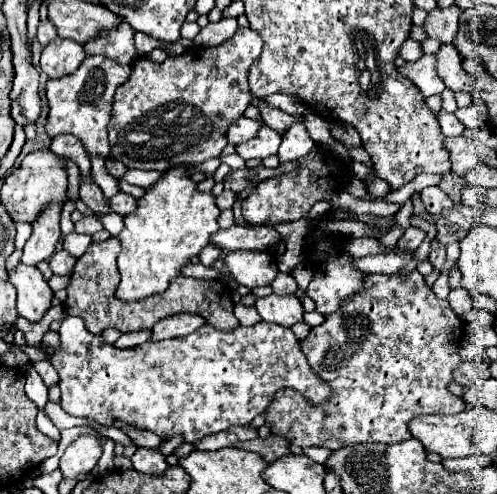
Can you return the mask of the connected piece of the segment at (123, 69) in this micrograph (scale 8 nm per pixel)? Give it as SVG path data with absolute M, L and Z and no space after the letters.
M88 56L80 64L80 68L64 78L48 80L46 82L46 98L48 98L48 118L44 132L54 138L60 134L74 134L78 140L82 140L84 150L90 158L110 156L110 144L108 144L108 122L114 102L114 92L118 86L122 86L130 78L130 66L116 64L114 60L106 56Z

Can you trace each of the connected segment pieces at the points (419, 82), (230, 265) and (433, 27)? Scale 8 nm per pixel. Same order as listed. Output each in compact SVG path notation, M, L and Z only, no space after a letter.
M426 54L422 56L420 60L416 62L406 62L400 72L412 80L420 92L428 98L432 94L440 94L446 86L442 82L442 78L438 76L438 70L436 70L436 56L434 54Z
M232 250L224 256L224 264L230 276L250 290L258 286L270 286L270 282L278 276L276 258L268 250Z
M450 6L450 8L436 8L428 14L424 22L424 30L428 38L436 38L444 44L450 44L454 36L458 34L458 18L462 14L462 8Z

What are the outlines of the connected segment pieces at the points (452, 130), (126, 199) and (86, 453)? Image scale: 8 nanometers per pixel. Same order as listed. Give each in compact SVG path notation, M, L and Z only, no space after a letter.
M440 110L436 116L438 116L438 122L440 122L440 128L442 128L444 136L462 136L464 134L466 126L454 114L448 114L446 110Z
M118 192L114 198L110 198L110 206L114 208L114 212L126 216L128 212L134 212L138 208L138 200L130 194L124 194L124 192Z
M80 436L76 442L72 442L64 456L60 458L60 472L62 478L78 478L82 474L90 474L92 468L98 464L98 458L102 456L100 442L94 436Z

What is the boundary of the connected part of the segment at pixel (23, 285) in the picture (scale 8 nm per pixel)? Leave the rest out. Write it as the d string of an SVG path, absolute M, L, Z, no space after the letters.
M20 264L10 272L10 282L18 292L18 314L30 322L42 320L52 306L52 290L36 266Z

